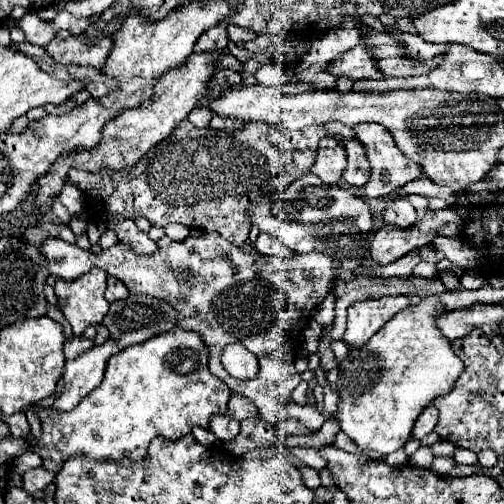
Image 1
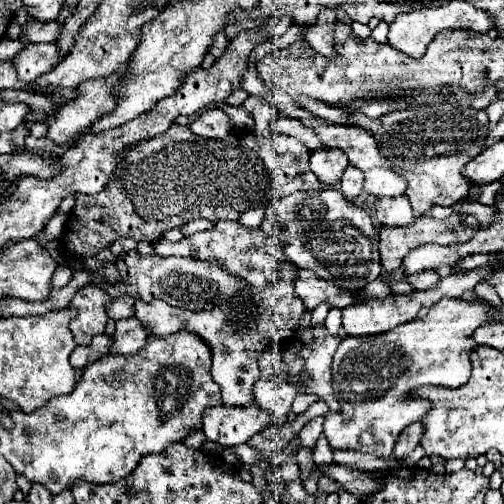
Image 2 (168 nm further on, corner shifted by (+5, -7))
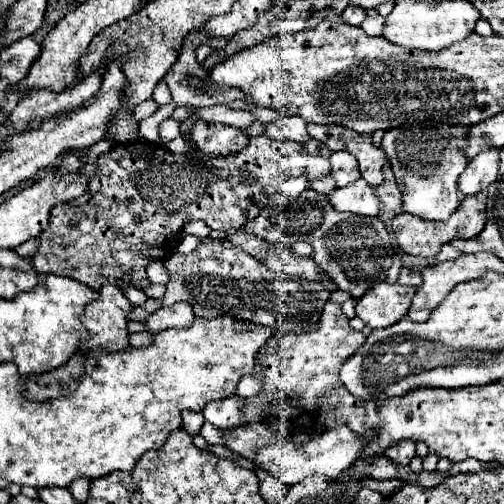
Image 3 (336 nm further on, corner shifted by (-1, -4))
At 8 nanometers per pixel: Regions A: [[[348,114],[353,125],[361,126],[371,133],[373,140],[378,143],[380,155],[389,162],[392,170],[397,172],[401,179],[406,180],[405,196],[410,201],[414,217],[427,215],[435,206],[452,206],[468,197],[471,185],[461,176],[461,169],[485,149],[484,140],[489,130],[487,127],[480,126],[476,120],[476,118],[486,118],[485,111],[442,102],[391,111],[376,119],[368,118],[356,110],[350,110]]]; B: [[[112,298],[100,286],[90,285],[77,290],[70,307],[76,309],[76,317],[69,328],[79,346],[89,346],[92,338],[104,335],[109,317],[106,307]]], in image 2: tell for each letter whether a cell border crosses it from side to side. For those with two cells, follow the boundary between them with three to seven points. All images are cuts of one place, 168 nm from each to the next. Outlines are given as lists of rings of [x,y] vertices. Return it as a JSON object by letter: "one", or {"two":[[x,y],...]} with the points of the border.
{"A":"one","B":"one"}

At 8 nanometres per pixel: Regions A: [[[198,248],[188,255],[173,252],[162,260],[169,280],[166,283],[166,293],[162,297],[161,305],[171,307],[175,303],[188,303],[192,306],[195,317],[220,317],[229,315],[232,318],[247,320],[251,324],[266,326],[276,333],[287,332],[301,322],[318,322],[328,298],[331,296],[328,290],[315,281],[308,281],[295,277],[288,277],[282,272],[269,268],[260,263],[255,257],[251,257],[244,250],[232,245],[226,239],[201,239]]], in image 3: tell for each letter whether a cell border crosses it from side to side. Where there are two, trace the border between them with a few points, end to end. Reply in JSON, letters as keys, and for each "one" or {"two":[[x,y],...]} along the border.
{"A":"one"}

